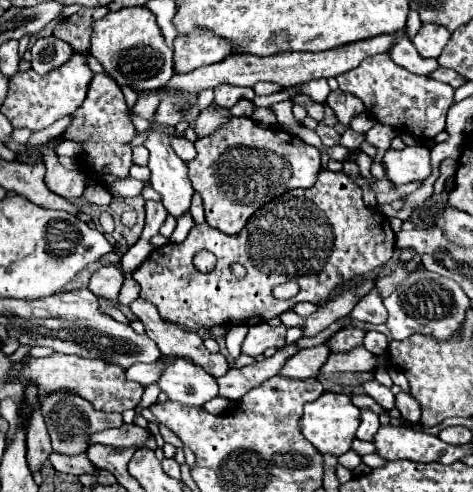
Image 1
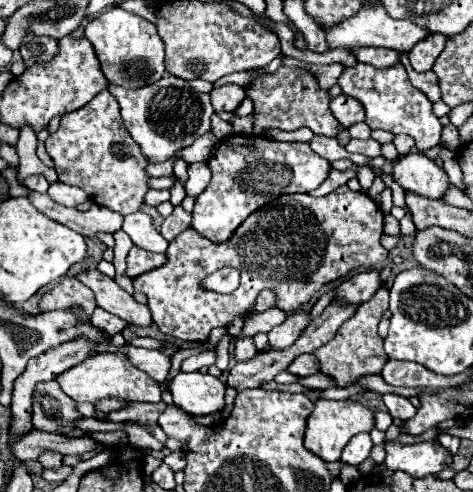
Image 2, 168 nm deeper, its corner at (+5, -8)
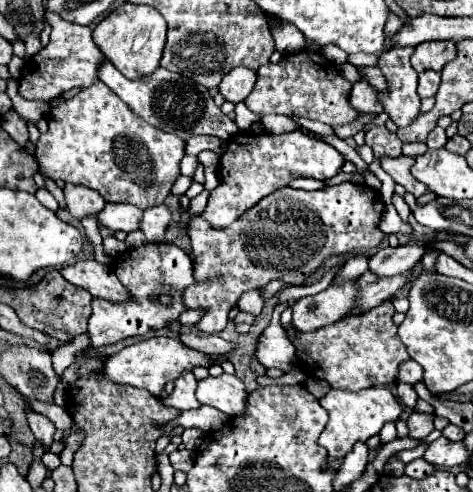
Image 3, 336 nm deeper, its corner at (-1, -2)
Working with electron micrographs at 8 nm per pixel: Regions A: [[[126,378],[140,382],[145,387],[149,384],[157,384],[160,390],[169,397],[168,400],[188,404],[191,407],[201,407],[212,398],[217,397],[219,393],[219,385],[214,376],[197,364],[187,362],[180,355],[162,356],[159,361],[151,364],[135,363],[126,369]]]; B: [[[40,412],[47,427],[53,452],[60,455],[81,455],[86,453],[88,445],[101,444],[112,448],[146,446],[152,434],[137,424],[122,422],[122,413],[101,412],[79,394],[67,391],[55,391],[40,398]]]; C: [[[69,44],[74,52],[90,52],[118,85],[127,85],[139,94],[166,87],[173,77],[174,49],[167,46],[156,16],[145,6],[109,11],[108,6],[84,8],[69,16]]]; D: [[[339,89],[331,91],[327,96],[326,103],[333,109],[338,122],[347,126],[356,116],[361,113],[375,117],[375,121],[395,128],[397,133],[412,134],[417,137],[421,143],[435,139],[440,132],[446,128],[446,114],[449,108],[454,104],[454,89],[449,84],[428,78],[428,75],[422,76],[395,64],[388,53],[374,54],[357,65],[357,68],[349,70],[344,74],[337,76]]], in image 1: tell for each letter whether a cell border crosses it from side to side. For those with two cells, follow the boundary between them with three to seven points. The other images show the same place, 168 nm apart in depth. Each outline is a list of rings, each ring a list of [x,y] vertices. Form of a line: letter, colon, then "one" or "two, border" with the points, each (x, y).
A: two, border (182, 358), (169, 362), (163, 368), (163, 371), (155, 381), (156, 383)
B: two, border (124, 423), (120, 427), (109, 427), (105, 430), (95, 431), (89, 437), (89, 443)
C: two, border (110, 11), (92, 22), (89, 51)
D: two, border (339, 89), (356, 95), (366, 112)

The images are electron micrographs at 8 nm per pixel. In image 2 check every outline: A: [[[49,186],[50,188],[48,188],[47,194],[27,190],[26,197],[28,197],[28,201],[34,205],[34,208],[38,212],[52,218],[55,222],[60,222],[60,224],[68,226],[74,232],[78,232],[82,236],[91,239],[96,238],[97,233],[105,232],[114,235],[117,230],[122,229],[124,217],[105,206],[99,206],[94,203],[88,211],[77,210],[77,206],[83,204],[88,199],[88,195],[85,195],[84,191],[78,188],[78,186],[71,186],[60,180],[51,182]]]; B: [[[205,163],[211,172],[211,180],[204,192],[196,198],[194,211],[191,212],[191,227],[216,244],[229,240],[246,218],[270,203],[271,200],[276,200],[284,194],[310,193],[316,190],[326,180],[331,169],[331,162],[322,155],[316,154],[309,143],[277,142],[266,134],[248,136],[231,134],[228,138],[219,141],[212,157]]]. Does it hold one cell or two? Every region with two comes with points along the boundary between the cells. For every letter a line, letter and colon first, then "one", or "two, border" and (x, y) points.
A: two, border (47, 193), (55, 202), (76, 207)
B: one

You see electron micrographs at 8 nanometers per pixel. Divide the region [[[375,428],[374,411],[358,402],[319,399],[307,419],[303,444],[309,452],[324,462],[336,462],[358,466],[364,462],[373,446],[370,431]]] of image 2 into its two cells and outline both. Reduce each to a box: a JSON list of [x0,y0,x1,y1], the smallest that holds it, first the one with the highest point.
[[303,399,375,462],[341,432,372,466]]

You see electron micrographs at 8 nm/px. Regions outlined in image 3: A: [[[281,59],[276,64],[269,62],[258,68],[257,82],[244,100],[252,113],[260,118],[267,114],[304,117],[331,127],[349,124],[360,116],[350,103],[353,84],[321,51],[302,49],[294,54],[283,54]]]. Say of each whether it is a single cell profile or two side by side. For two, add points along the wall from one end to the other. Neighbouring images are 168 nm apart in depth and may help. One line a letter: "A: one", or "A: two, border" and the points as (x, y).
A: one

